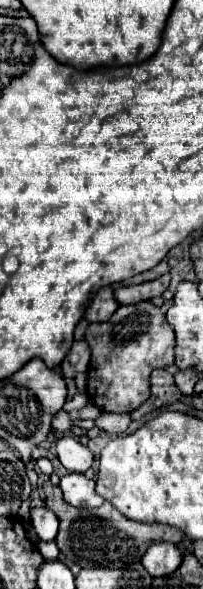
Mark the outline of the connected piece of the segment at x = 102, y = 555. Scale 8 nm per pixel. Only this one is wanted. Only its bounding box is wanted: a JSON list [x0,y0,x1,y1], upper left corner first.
[43,482,183,568]

